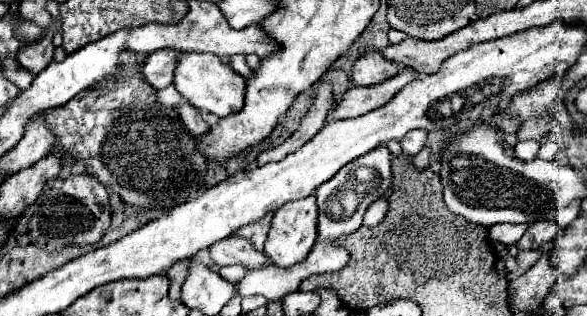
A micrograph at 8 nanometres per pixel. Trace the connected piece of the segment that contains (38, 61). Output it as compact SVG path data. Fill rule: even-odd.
M53 19L49 32L39 43L33 43L29 47L23 47L21 53L19 53L19 63L33 71L35 75L41 73L49 63L51 63L51 57L53 57L53 43L52 39L55 33L61 30L61 22L57 19Z

